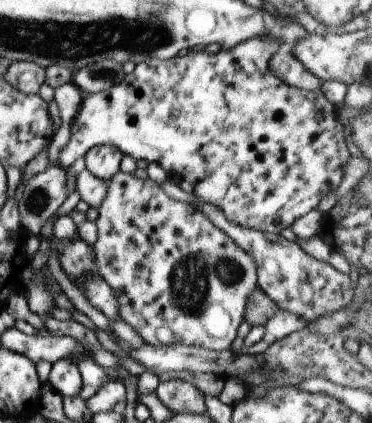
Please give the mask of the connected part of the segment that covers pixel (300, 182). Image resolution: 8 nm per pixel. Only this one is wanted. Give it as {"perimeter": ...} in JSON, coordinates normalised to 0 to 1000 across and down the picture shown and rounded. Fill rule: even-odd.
{"perimeter":[[[704,87],[645,102],[616,121],[597,116],[583,128],[559,128],[548,116],[516,118],[503,132],[476,132],[438,144],[403,139],[368,149],[358,170],[339,170],[336,184],[323,199],[266,220],[250,220],[223,229],[220,251],[210,274],[191,293],[191,329],[169,352],[153,390],[180,402],[215,374],[226,374],[234,359],[263,343],[309,345],[336,369],[352,369],[366,383],[390,378],[395,385],[422,388],[438,395],[457,421],[511,430],[522,444],[522,459],[551,480],[565,480],[624,530],[683,541],[707,551],[753,553],[774,539],[798,515],[849,494],[863,473],[911,442],[922,426],[922,392],[941,376],[941,364],[927,336],[927,300],[906,274],[906,251],[895,248],[866,222],[863,213],[825,215],[766,201],[747,189],[723,165],[726,139],[750,121],[761,118],[755,99]]]}

